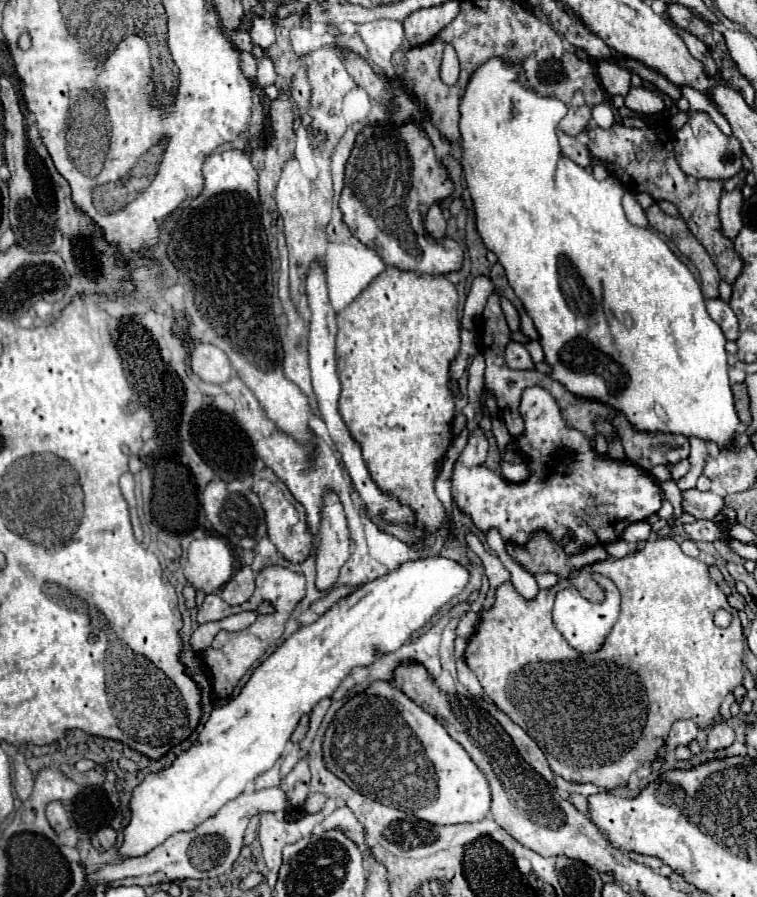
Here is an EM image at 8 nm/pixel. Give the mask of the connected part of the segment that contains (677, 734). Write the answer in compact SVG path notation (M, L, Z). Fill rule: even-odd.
M676 720L672 724L672 730L668 734L666 744L670 750L674 750L674 746L678 746L678 744L688 746L688 742L696 738L696 734L698 734L698 726L692 720Z

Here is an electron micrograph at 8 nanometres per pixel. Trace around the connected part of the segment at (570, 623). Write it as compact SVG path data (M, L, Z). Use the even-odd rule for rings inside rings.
M594 574L594 580L605 591L603 602L590 602L590 600L583 598L574 586L560 590L556 594L554 602L554 624L564 634L568 644L578 652L598 650L620 614L620 592L615 584L600 574Z

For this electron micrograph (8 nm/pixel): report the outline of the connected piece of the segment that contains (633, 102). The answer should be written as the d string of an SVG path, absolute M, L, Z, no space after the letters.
M644 86L630 88L626 96L626 106L638 114L656 114L664 110L662 98L654 90L648 90Z

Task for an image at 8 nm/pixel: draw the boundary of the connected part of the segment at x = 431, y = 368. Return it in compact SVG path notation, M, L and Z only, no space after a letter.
M386 268L364 294L338 312L336 356L338 374L342 382L340 414L350 428L356 442L362 446L364 462L374 482L412 506L418 524L424 530L436 532L446 522L446 512L434 494L434 464L446 454L450 446L450 420L454 416L454 402L450 392L448 366L460 352L460 326L456 320L458 294L444 276L428 276L416 272L400 272Z

